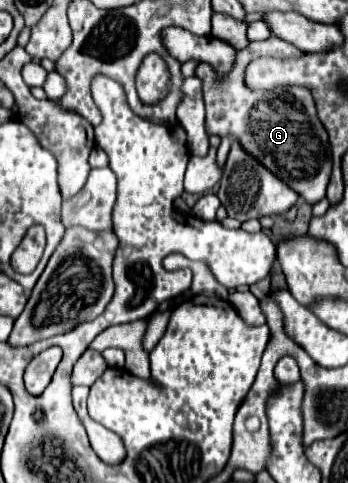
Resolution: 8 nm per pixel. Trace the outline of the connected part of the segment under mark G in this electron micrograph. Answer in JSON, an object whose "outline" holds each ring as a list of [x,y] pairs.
{"outline":[[[266,38],[262,42],[250,42],[244,50],[236,54],[232,72],[216,82],[214,70],[210,64],[200,62],[194,70],[194,76],[202,80],[204,104],[206,104],[205,124],[209,135],[232,136],[240,142],[246,154],[254,154],[262,166],[272,170],[282,182],[298,192],[308,204],[316,204],[326,196],[326,186],[332,172],[332,152],[324,126],[316,116],[316,106],[310,90],[304,88],[276,88],[270,92],[250,90],[244,84],[244,68],[250,60],[260,56],[290,58],[300,56],[302,52],[280,40]]]}

